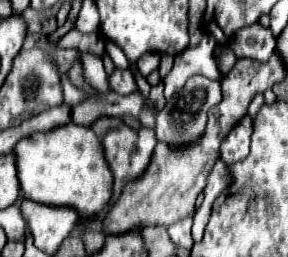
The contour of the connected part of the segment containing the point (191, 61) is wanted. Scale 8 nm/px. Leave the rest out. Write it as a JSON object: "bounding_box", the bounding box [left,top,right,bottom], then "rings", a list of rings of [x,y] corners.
{"bounding_box":[164,36,218,100],"rings":[[[204,36],[198,46],[192,46],[174,58],[174,68],[164,78],[164,96],[170,100],[194,74],[212,80],[218,78],[218,68],[214,66],[214,58],[210,54],[210,36]]]}

